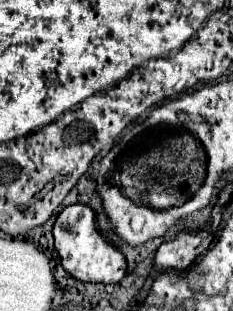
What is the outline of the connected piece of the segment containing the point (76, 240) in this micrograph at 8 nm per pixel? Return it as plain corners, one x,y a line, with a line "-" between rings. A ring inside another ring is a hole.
72,205
62,209
54,223
56,251
60,253
64,269
84,283
118,283
126,273
126,257
100,233
96,213
90,205

